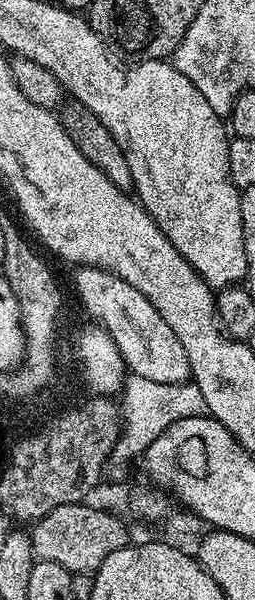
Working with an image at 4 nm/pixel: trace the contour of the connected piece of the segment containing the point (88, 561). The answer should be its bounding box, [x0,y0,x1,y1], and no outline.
[32,502,131,574]

